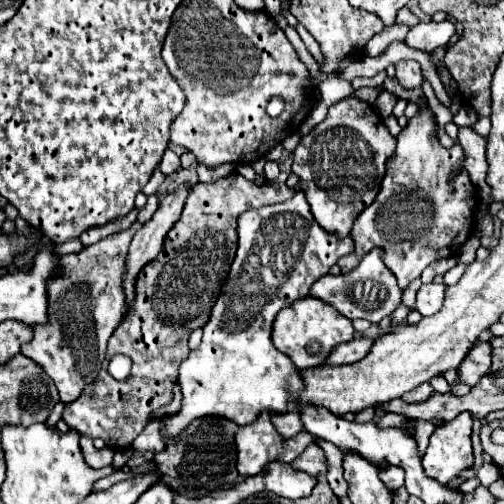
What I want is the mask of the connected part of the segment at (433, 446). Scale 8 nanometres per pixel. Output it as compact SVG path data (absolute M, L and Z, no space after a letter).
M462 412L452 422L438 426L430 436L428 450L422 458L426 476L448 484L462 470L472 468L472 414Z

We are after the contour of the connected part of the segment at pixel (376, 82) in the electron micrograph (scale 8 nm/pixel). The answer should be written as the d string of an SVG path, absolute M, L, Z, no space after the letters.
M382 71L376 76L373 76L371 78L356 78L352 82L352 86L354 89L360 88L360 87L377 87L384 83L385 79L387 78L386 71Z

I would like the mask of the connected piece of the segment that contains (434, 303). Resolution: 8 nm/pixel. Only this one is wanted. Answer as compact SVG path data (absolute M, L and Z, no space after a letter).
M424 284L418 294L416 294L416 302L414 302L414 308L416 312L420 312L422 316L430 316L430 314L436 314L440 308L442 308L442 300L444 300L444 290L446 286L444 284Z

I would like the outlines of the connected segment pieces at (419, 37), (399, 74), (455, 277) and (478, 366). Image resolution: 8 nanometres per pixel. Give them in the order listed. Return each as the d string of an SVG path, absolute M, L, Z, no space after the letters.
M444 20L440 24L428 22L428 24L418 24L410 28L404 42L410 48L422 50L422 52L434 52L436 48L444 48L452 36L454 36L454 24Z
M416 60L396 62L396 78L404 88L418 88L422 84L422 70Z
M456 264L452 270L448 270L448 272L444 274L444 284L446 284L446 286L456 284L456 282L460 280L460 276L464 274L464 270L466 270L466 264Z
M476 342L474 348L468 352L466 360L460 364L460 382L474 386L480 382L482 376L488 374L492 362L492 348L490 342Z

